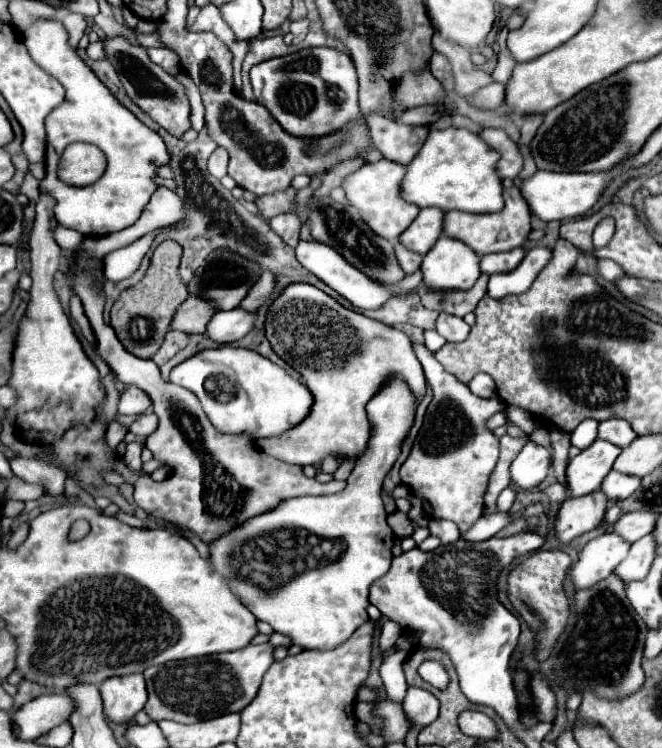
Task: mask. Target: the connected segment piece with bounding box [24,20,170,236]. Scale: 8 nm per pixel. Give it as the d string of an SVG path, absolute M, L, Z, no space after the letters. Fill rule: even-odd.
M38 20L34 22L28 30L24 30L24 46L28 48L30 56L34 58L36 64L40 64L46 72L50 72L64 88L66 88L66 98L64 102L46 118L46 136L48 136L48 146L46 146L46 178L40 182L40 192L52 194L56 198L56 220L58 224L72 228L84 236L106 236L118 230L124 230L132 226L140 214L144 212L146 204L150 202L150 196L156 192L158 184L154 178L158 176L158 168L170 164L170 152L154 130L150 130L146 124L142 124L128 108L124 108L112 92L100 82L100 78L92 72L92 68L76 54L76 50L68 44L68 32L66 28L56 22L56 20ZM74 142L86 142L86 144L96 144L108 158L108 168L104 176L92 184L92 186L66 186L58 178L58 164L62 158L62 152L68 144Z

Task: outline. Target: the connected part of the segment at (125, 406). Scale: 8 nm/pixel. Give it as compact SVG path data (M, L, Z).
M128 386L124 390L124 394L120 396L120 406L118 412L120 414L134 414L140 416L144 414L148 408L152 406L152 400L148 398L148 394L136 386Z

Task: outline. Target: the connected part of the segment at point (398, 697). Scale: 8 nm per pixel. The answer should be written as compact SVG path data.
M396 650L392 656L388 656L380 668L380 676L384 680L384 688L386 688L386 694L392 702L396 704L402 704L404 700L404 694L408 690L406 686L406 678L404 678L404 672L402 672L402 660L404 656L408 656L408 652L402 652L402 650Z

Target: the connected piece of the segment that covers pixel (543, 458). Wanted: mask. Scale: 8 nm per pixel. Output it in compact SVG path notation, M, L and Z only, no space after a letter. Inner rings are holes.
M528 440L510 466L514 486L524 490L538 486L548 476L550 464L552 464L552 450Z

